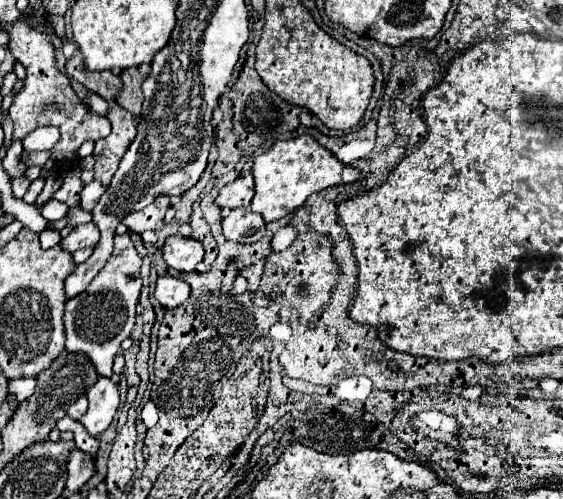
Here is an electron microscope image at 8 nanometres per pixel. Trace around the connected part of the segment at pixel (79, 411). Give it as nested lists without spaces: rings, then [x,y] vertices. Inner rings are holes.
[[[79,396],[79,400],[75,400],[75,404],[71,404],[71,408],[67,410],[67,414],[73,420],[79,420],[85,412],[87,412],[87,398],[85,396]]]

